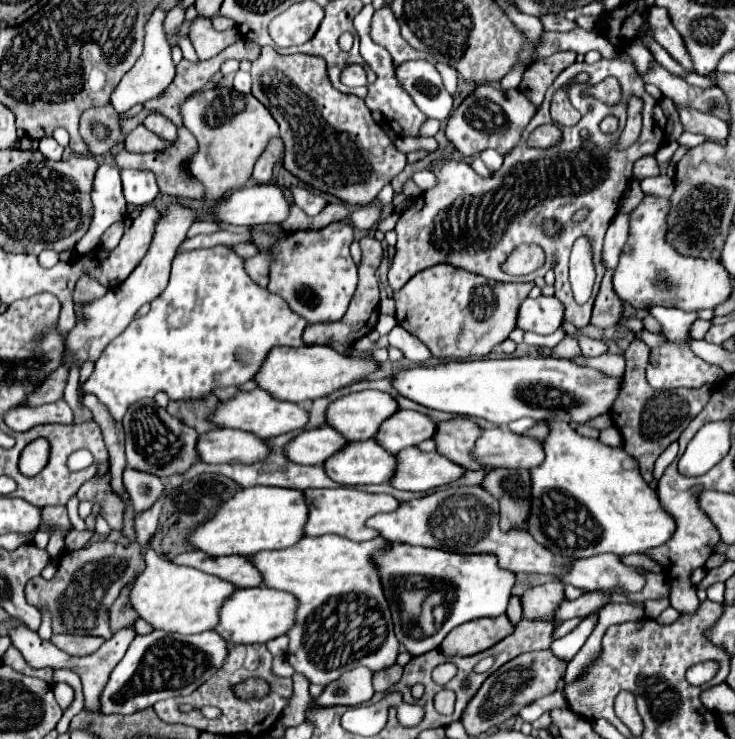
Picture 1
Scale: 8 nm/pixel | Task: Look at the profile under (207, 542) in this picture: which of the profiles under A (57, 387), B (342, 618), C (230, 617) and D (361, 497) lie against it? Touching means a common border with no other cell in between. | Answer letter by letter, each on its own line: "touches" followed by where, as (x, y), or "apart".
A: apart
B: touches (279, 548)
C: apart
D: touches (308, 512)

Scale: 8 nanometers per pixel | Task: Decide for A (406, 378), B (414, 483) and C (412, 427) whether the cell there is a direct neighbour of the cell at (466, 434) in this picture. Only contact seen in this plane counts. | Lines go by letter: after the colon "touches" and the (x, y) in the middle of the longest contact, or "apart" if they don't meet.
A: touches (464, 416)
B: touches (451, 460)
C: touches (436, 431)

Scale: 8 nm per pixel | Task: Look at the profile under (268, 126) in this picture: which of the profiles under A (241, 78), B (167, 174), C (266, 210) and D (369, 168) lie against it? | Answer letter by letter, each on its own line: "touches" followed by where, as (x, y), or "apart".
A: touches (240, 91)
B: touches (192, 157)
C: touches (241, 187)
D: touches (269, 112)

